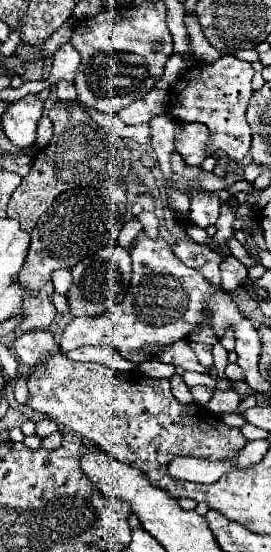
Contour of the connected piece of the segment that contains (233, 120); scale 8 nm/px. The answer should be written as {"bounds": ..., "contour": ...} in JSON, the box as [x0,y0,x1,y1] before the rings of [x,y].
{"bounds":[167,55,253,161],"contour":[[[223,55],[215,63],[201,67],[201,81],[179,79],[169,91],[167,111],[181,123],[205,123],[211,129],[211,145],[219,147],[229,159],[241,161],[251,147],[251,127],[245,121],[245,109],[253,93],[253,73],[251,63]]]}

